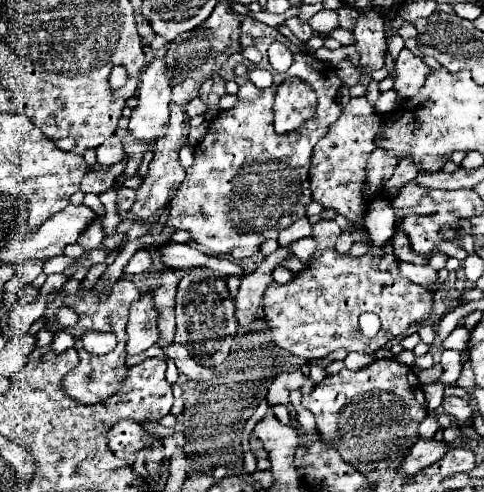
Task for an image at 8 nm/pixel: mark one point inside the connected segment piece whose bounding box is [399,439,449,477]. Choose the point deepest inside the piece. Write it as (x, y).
(421, 454)

